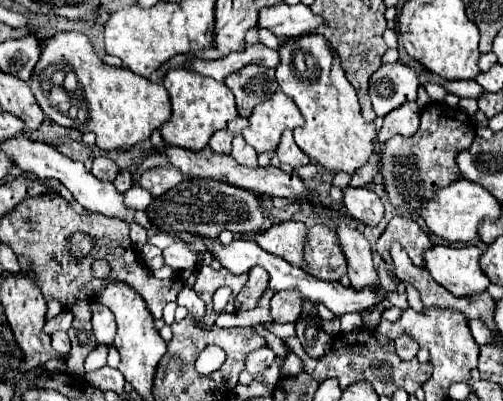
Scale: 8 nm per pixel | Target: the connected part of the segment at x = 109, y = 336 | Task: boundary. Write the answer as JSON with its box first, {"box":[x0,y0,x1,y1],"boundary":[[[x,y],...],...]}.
{"box":[91,302,117,344],"boundary":[[[97,302],[91,304],[91,312],[93,312],[93,316],[91,316],[93,334],[95,334],[97,342],[111,344],[115,338],[115,330],[117,330],[115,316],[109,312],[109,308],[105,308],[103,304],[97,304]]]}

